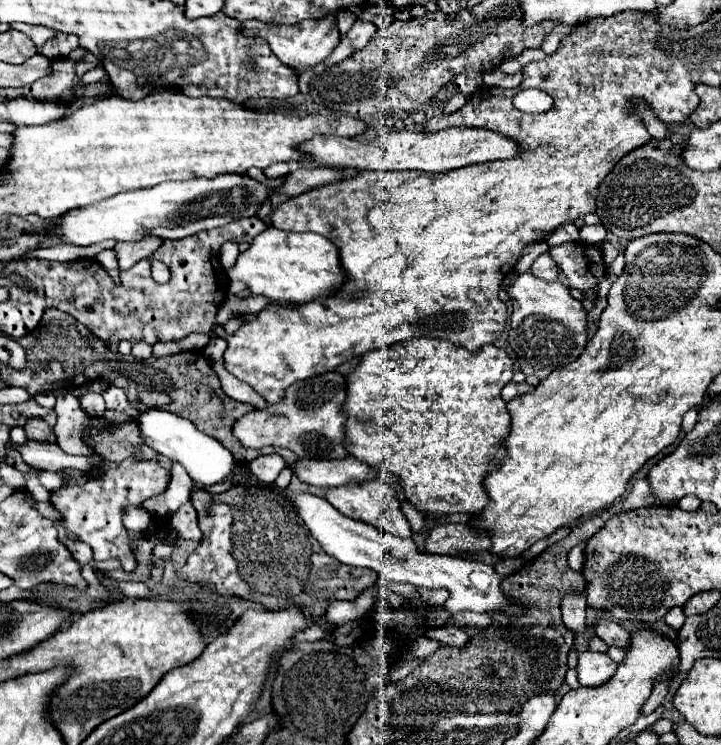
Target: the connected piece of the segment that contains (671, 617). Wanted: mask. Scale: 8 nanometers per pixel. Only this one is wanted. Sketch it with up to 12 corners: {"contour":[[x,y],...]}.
{"contour":[[674,607],[664,617],[670,627],[680,629],[686,621],[684,609]]}

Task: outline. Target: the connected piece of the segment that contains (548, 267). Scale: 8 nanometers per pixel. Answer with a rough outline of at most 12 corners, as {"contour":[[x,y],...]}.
{"contour":[[548,253],[532,263],[532,275],[544,281],[558,279],[558,267]]}

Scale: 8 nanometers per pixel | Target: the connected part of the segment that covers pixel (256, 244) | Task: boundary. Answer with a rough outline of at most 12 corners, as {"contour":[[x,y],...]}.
{"contour":[[268,227],[226,273],[234,295],[306,303],[344,281],[338,247]]}

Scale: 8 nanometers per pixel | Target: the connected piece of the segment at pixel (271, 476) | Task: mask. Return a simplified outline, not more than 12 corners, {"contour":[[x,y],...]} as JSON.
{"contour":[[262,455],[248,463],[262,483],[274,483],[286,467],[282,455]]}

